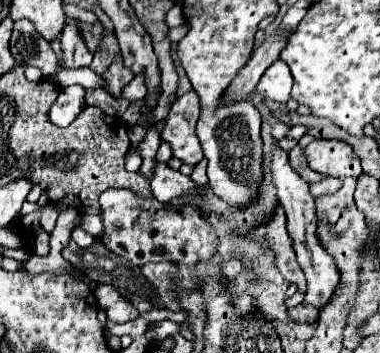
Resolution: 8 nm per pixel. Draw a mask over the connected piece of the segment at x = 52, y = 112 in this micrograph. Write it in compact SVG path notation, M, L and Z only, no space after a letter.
M63 89L49 109L49 121L57 127L67 127L85 107L85 89Z

